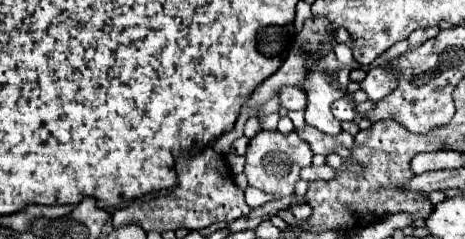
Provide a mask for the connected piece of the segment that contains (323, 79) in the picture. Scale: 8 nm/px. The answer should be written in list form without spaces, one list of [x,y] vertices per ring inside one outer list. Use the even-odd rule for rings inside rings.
[[[334,53],[324,55],[316,63],[316,73],[308,77],[308,107],[306,107],[306,123],[316,127],[318,131],[326,135],[338,135],[342,131],[340,123],[334,119],[330,107],[334,101],[342,99],[346,95],[348,85],[348,73],[358,67],[352,65],[340,65],[334,57]]]

